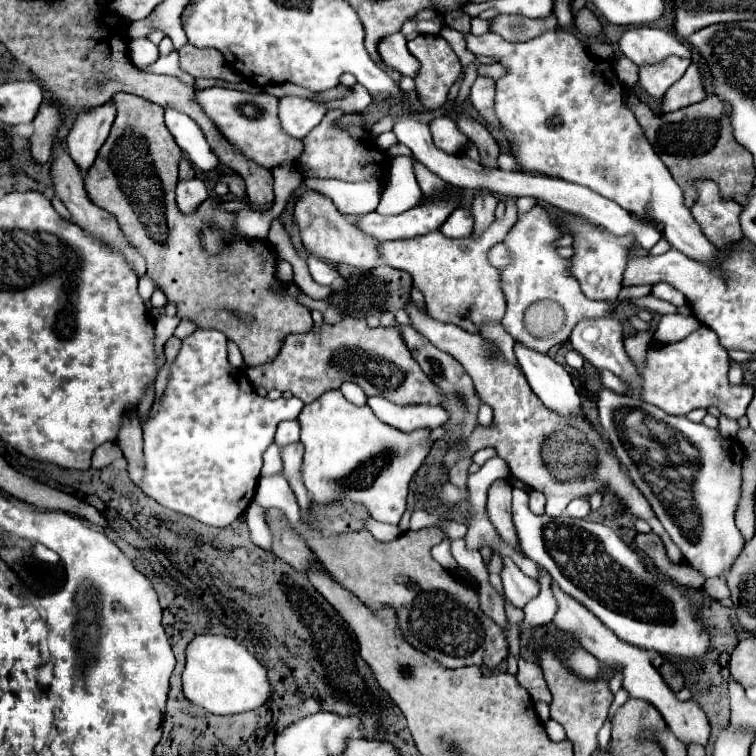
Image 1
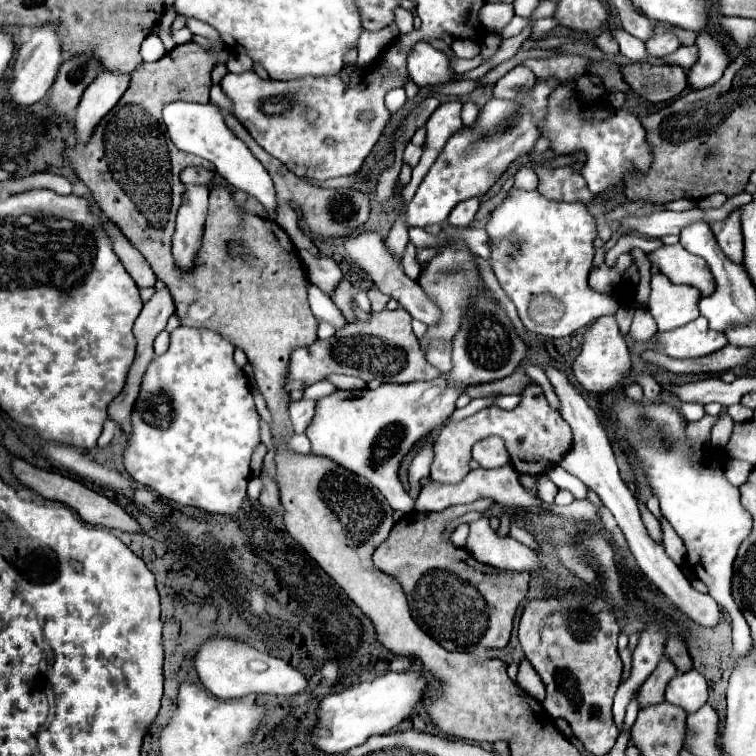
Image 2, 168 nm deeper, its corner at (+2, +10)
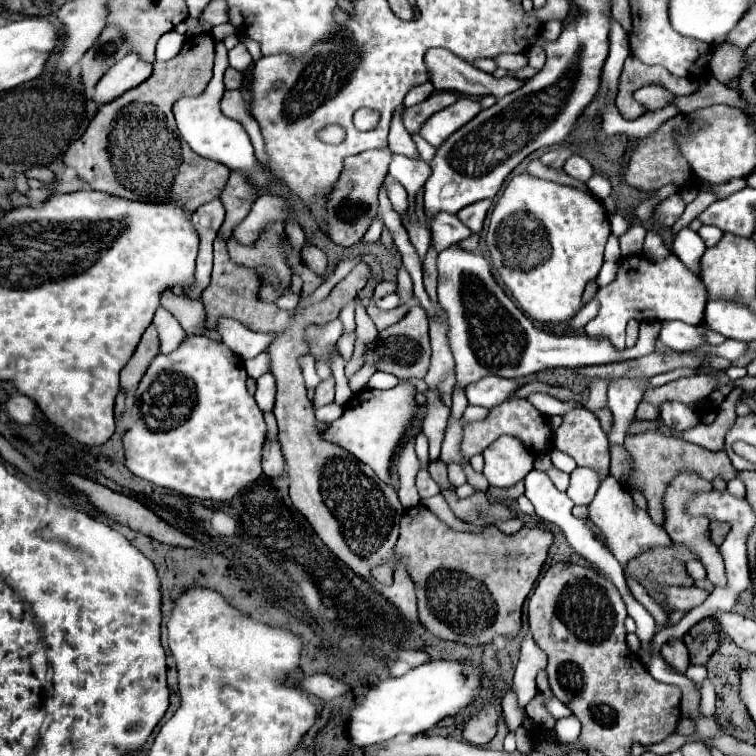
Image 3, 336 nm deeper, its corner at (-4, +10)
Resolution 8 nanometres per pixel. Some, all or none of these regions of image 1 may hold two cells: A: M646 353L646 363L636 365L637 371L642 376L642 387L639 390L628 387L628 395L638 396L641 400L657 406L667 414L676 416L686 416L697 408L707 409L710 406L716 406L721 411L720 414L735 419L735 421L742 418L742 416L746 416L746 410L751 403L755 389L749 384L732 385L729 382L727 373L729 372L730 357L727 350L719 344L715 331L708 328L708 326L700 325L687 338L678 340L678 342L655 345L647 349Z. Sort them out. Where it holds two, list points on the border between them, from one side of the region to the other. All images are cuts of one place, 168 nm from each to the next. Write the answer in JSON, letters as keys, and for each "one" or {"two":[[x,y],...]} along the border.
{"A":"one"}

